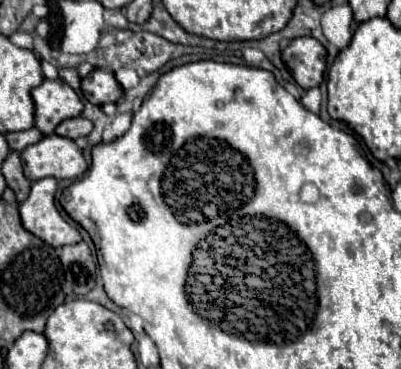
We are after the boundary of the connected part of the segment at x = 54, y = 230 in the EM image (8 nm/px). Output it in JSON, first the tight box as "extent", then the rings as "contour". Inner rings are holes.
{"extent":[19,178,81,248],"contour":[[[43,178],[33,182],[29,198],[19,206],[21,222],[31,234],[39,236],[55,248],[65,244],[77,244],[81,240],[81,234],[59,214],[55,206],[55,192],[55,178]]]}

